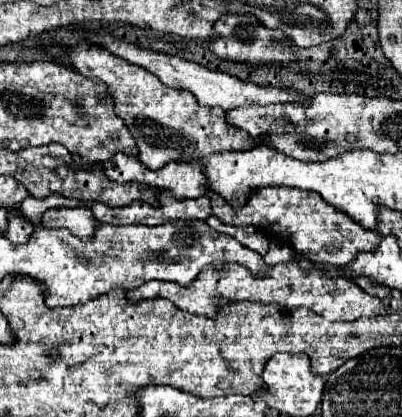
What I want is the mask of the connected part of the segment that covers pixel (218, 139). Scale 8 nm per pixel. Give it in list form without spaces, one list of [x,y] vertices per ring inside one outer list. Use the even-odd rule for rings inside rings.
[[[75,47],[67,57],[73,67],[89,79],[99,79],[109,87],[109,95],[115,103],[115,113],[125,121],[129,133],[139,147],[139,161],[149,169],[161,169],[169,161],[177,161],[181,155],[207,157],[221,151],[245,151],[247,135],[227,127],[225,111],[215,107],[199,107],[189,91],[179,91],[163,85],[159,77],[151,75],[139,65],[133,65],[121,57],[111,55],[103,47]]]

